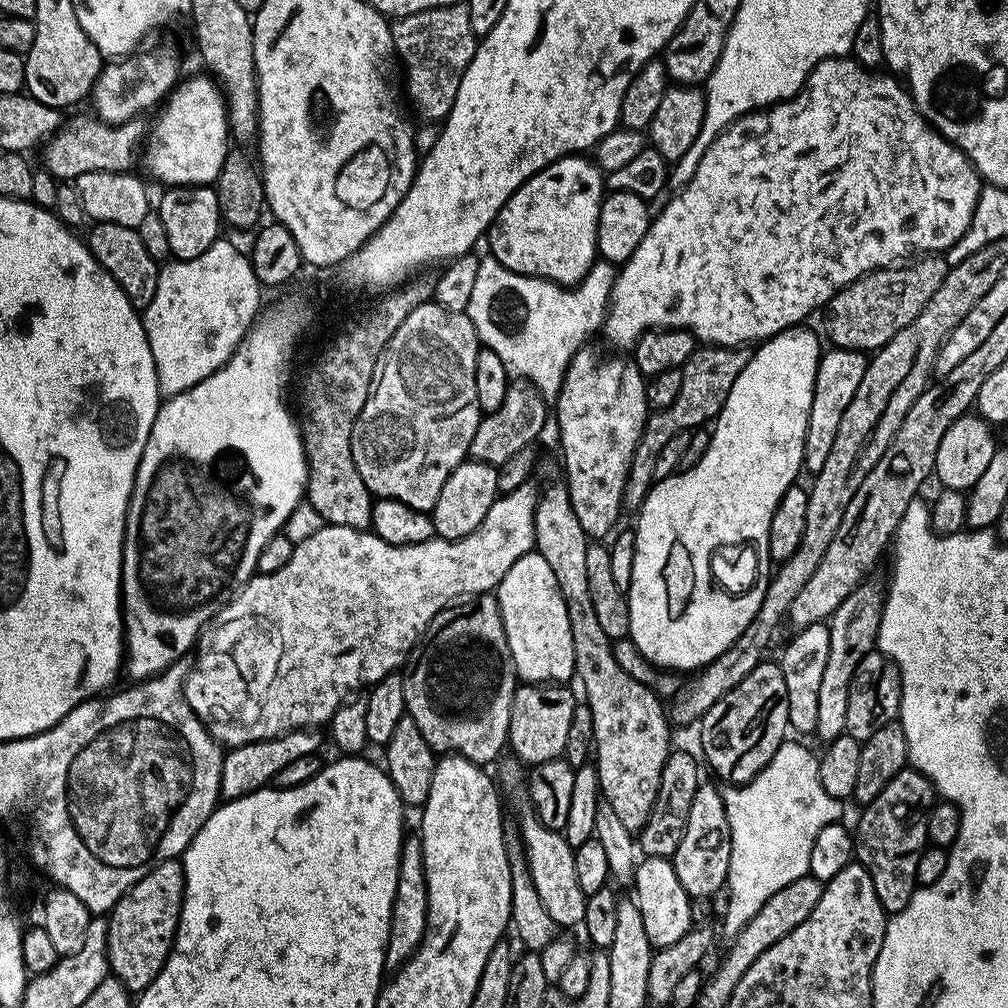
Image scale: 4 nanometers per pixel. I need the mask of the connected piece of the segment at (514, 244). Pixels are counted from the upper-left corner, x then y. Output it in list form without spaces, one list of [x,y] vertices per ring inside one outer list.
[[[573,154],[563,156],[561,160],[555,160],[553,164],[547,164],[541,172],[536,172],[530,179],[525,180],[524,185],[519,188],[516,193],[500,208],[496,219],[492,221],[492,227],[486,233],[486,244],[490,247],[490,255],[498,262],[502,262],[502,266],[506,266],[510,270],[514,270],[523,276],[539,276],[542,280],[550,280],[553,284],[563,284],[571,286],[578,284],[580,279],[587,274],[593,264],[597,263],[598,253],[596,251],[596,227],[598,226],[598,214],[600,213],[600,202],[606,195],[606,176],[596,167],[595,163],[587,155]]]

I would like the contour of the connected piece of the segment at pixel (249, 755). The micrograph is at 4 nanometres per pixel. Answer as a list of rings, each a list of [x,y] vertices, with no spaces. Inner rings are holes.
[[[296,728],[292,732],[282,732],[269,740],[259,740],[253,744],[243,744],[228,748],[222,762],[220,794],[225,801],[237,800],[246,794],[254,794],[259,788],[267,788],[273,783],[278,770],[283,770],[289,762],[297,758],[315,756],[321,750],[319,731],[310,728]]]

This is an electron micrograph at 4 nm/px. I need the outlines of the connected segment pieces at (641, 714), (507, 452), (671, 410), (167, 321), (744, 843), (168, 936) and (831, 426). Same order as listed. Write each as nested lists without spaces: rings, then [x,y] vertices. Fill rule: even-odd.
[[[567,483],[552,484],[543,489],[536,503],[536,542],[535,551],[550,562],[550,570],[554,570],[554,578],[558,578],[558,590],[566,602],[566,614],[570,614],[570,634],[574,638],[574,658],[576,659],[575,679],[580,679],[584,687],[586,703],[593,715],[594,763],[600,779],[602,799],[614,808],[619,821],[626,830],[636,834],[646,826],[646,818],[650,818],[650,810],[656,801],[658,786],[662,778],[662,766],[666,766],[672,744],[670,721],[666,704],[648,685],[630,678],[616,657],[614,641],[602,631],[598,617],[594,611],[594,602],[590,599],[590,582],[586,579],[586,550],[590,537],[582,530],[578,517],[574,515],[574,506],[570,506],[570,494]]]
[[[513,379],[506,390],[506,398],[502,398],[502,406],[498,410],[487,413],[481,419],[478,430],[474,430],[474,438],[470,442],[468,456],[471,459],[499,466],[510,462],[518,450],[535,445],[544,423],[550,420],[550,404],[543,394],[528,380]]]
[[[698,346],[694,354],[690,354],[690,358],[682,368],[682,390],[678,398],[674,398],[670,406],[655,409],[644,423],[624,487],[625,509],[638,510],[644,505],[644,500],[654,483],[654,466],[658,463],[658,454],[662,454],[666,442],[670,442],[674,434],[700,430],[705,427],[704,423],[707,420],[708,423],[715,421],[716,415],[726,406],[726,398],[730,398],[734,382],[738,382],[738,374],[746,370],[749,355],[749,349],[744,346],[738,348]]]
[[[217,238],[205,252],[198,254],[198,258],[173,259],[161,267],[154,299],[150,306],[142,309],[144,329],[150,342],[150,354],[154,354],[161,397],[189,392],[191,388],[198,386],[198,382],[210,378],[210,374],[224,366],[236,353],[237,346],[244,341],[244,335],[261,311],[260,292],[262,293],[262,285],[254,274],[251,259],[245,253],[234,250],[227,238]]]
[[[792,738],[785,739],[785,741],[780,744],[778,750],[775,751],[774,758],[770,760],[767,766],[765,766],[750,783],[739,786],[725,785],[721,789],[721,796],[723,798],[723,804],[726,806],[727,822],[730,825],[731,832],[730,866],[728,867],[727,878],[725,880],[725,889],[726,893],[728,892],[728,898],[726,900],[727,906],[722,920],[722,930],[726,934],[725,937],[731,938],[739,934],[745,928],[746,922],[748,922],[778,890],[782,890],[782,887],[788,886],[790,882],[797,881],[800,877],[809,875],[810,854],[813,853],[813,844],[817,840],[818,834],[820,834],[826,826],[837,823],[842,818],[840,816],[844,806],[841,801],[830,797],[830,794],[823,789],[820,780],[819,757],[815,754],[815,751],[812,752],[804,745],[792,741]]]
[[[179,859],[167,860],[150,870],[107,913],[108,967],[128,987],[129,993],[145,992],[158,978],[172,949],[184,901],[184,866]]]
[[[829,347],[821,355],[818,370],[812,387],[810,414],[806,426],[806,442],[804,443],[804,468],[815,474],[826,466],[826,457],[834,447],[834,438],[838,435],[838,426],[842,423],[842,414],[846,414],[846,406],[854,399],[854,390],[858,390],[862,382],[862,374],[866,374],[869,357],[863,352],[855,352],[849,348]]]

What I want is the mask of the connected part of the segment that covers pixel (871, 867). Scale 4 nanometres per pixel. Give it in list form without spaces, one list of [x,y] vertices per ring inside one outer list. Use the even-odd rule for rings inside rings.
[[[905,766],[890,782],[886,782],[886,790],[874,798],[874,802],[863,805],[860,821],[854,827],[854,856],[864,869],[874,878],[874,890],[878,893],[878,902],[882,902],[885,913],[901,912],[910,902],[918,887],[918,858],[922,858],[928,843],[928,815],[932,805],[937,803],[936,787],[922,773],[911,766]]]

